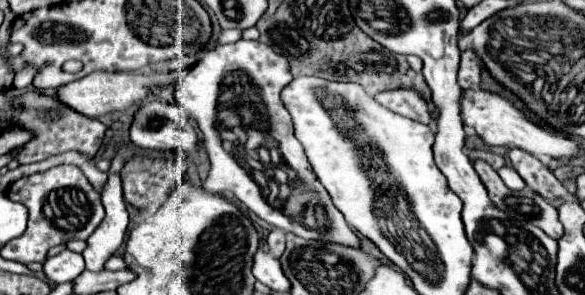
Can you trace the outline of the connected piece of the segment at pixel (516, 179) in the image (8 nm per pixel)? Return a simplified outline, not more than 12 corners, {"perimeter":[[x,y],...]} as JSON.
{"perimeter":[[501,167],[497,173],[509,189],[521,191],[525,181],[511,167]]}

